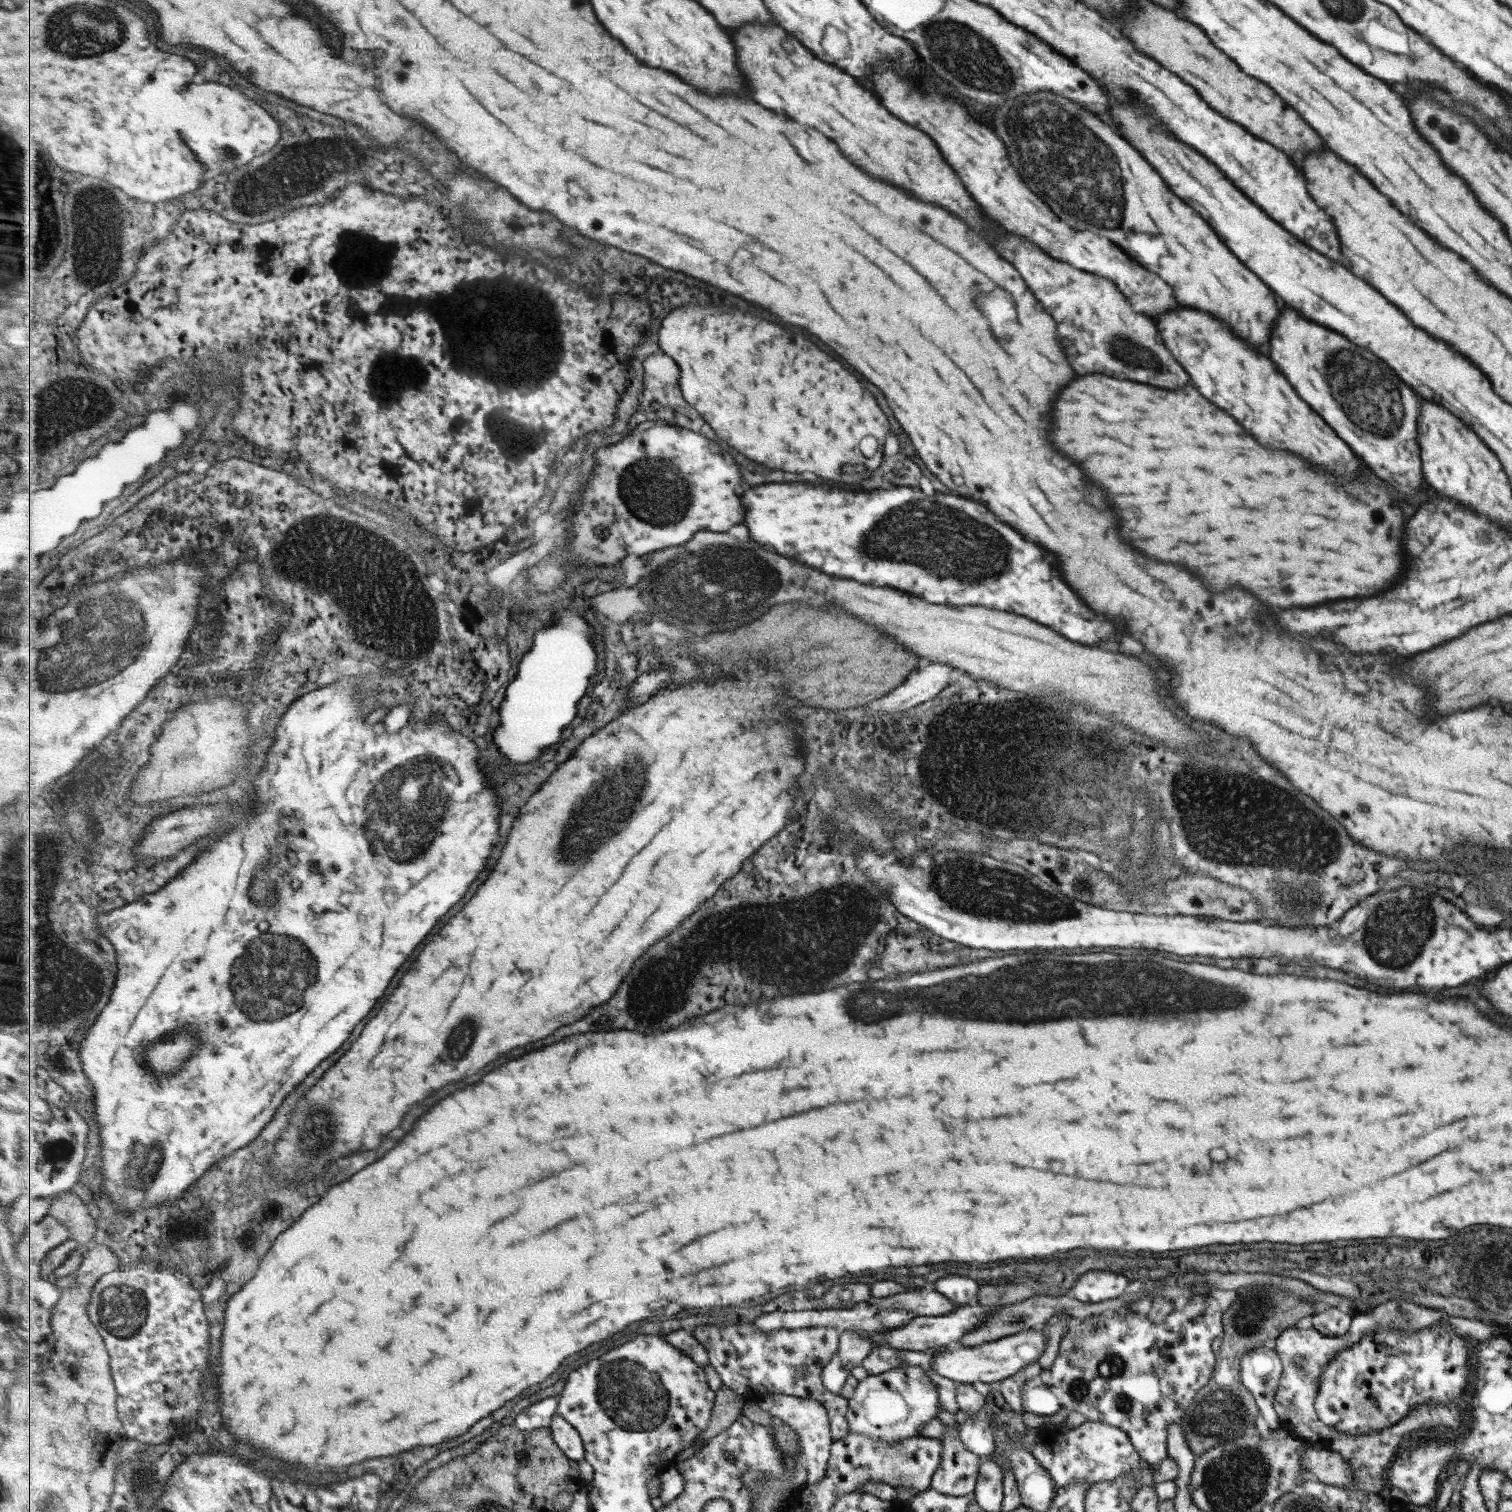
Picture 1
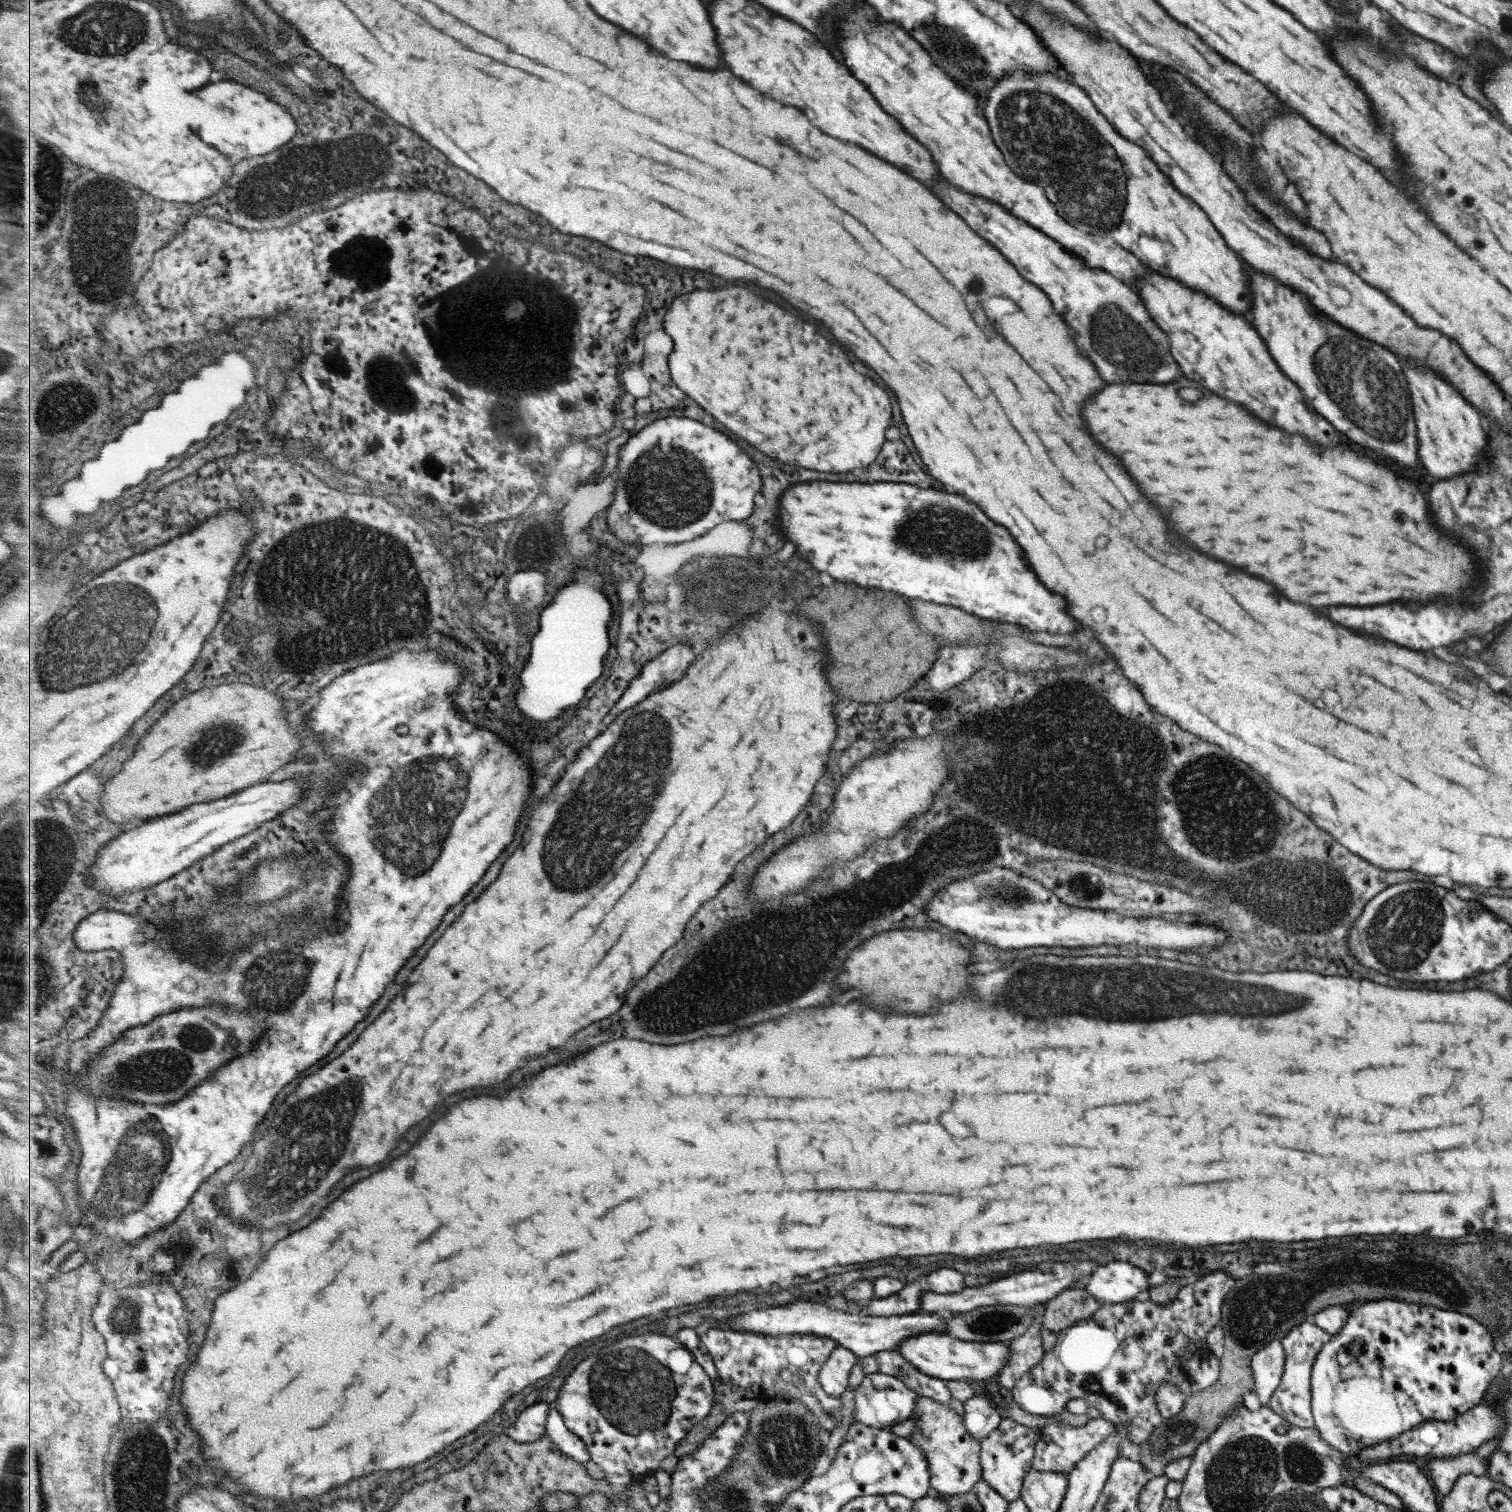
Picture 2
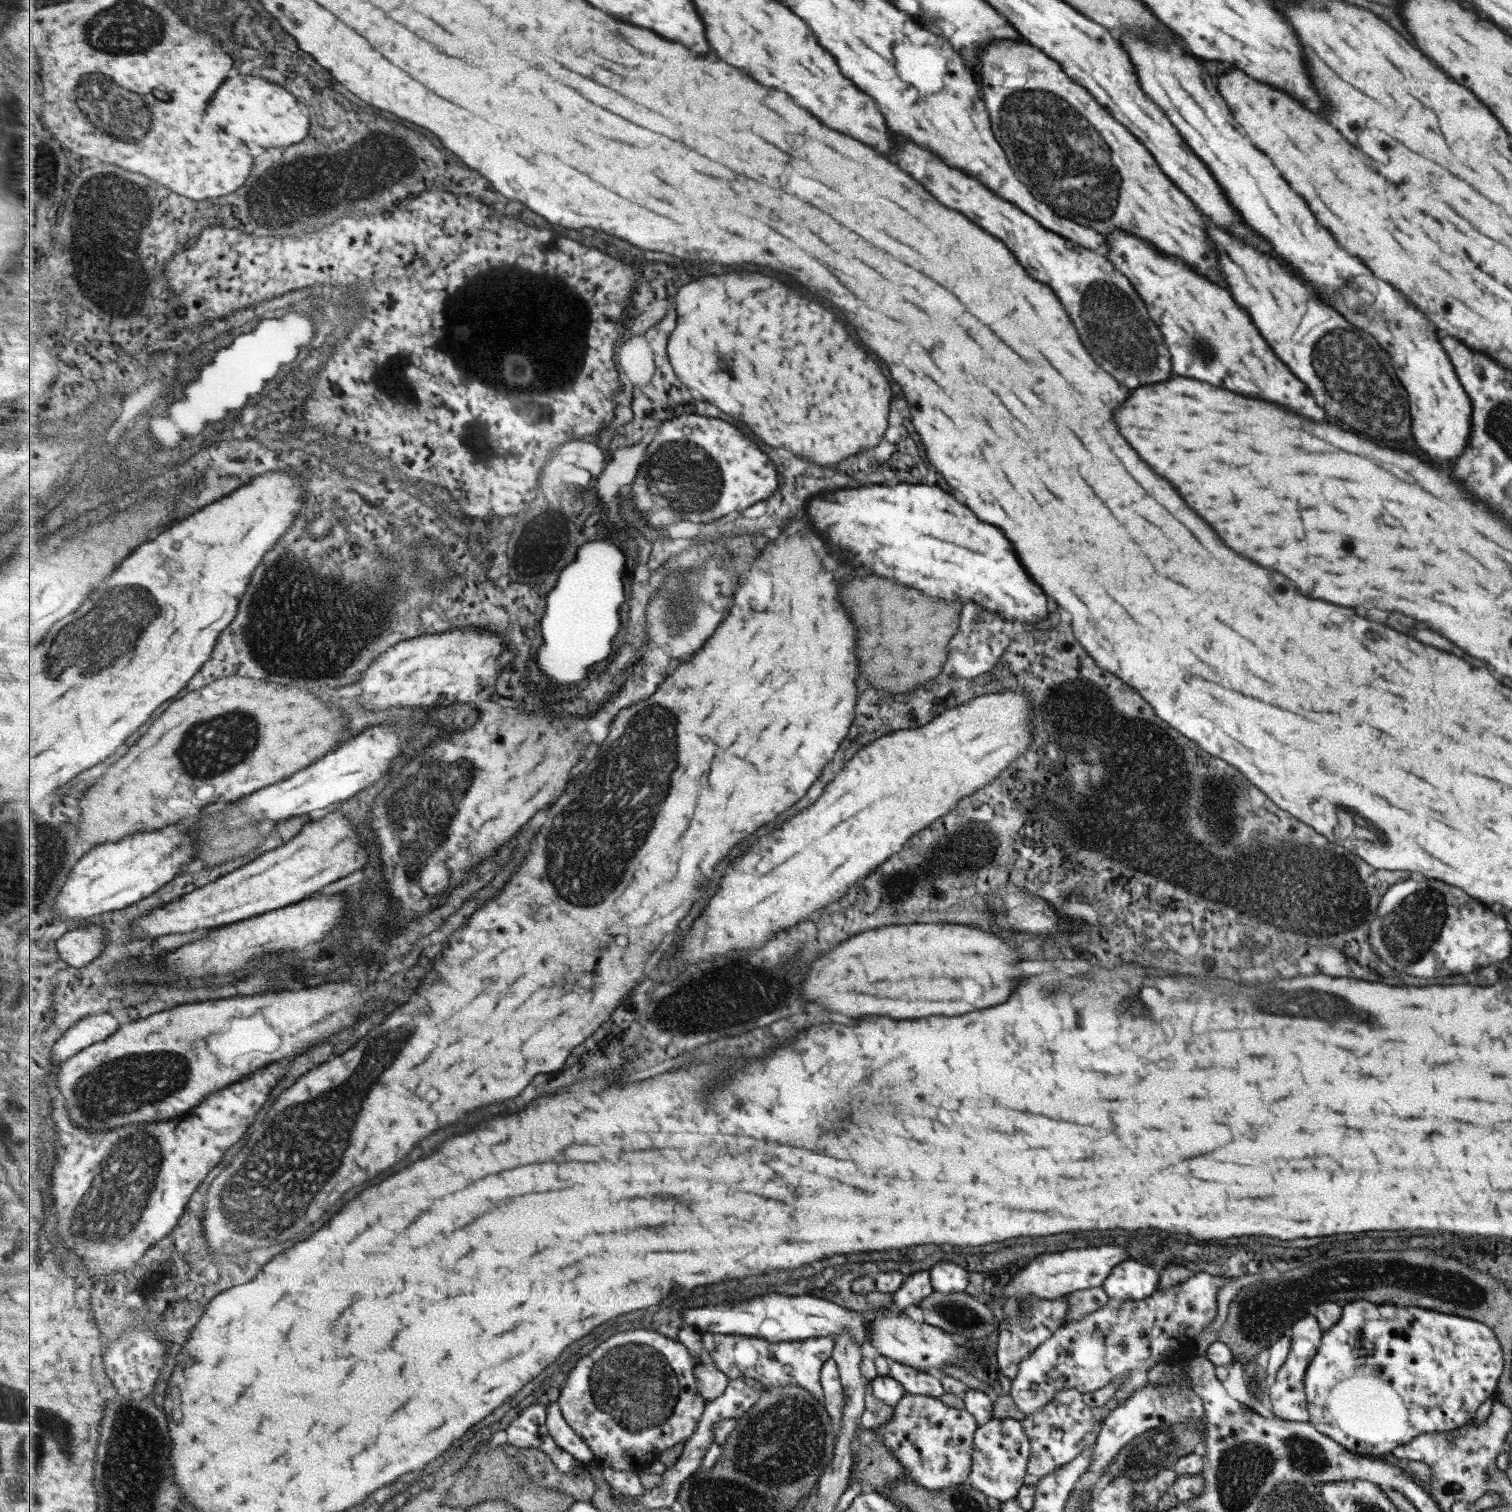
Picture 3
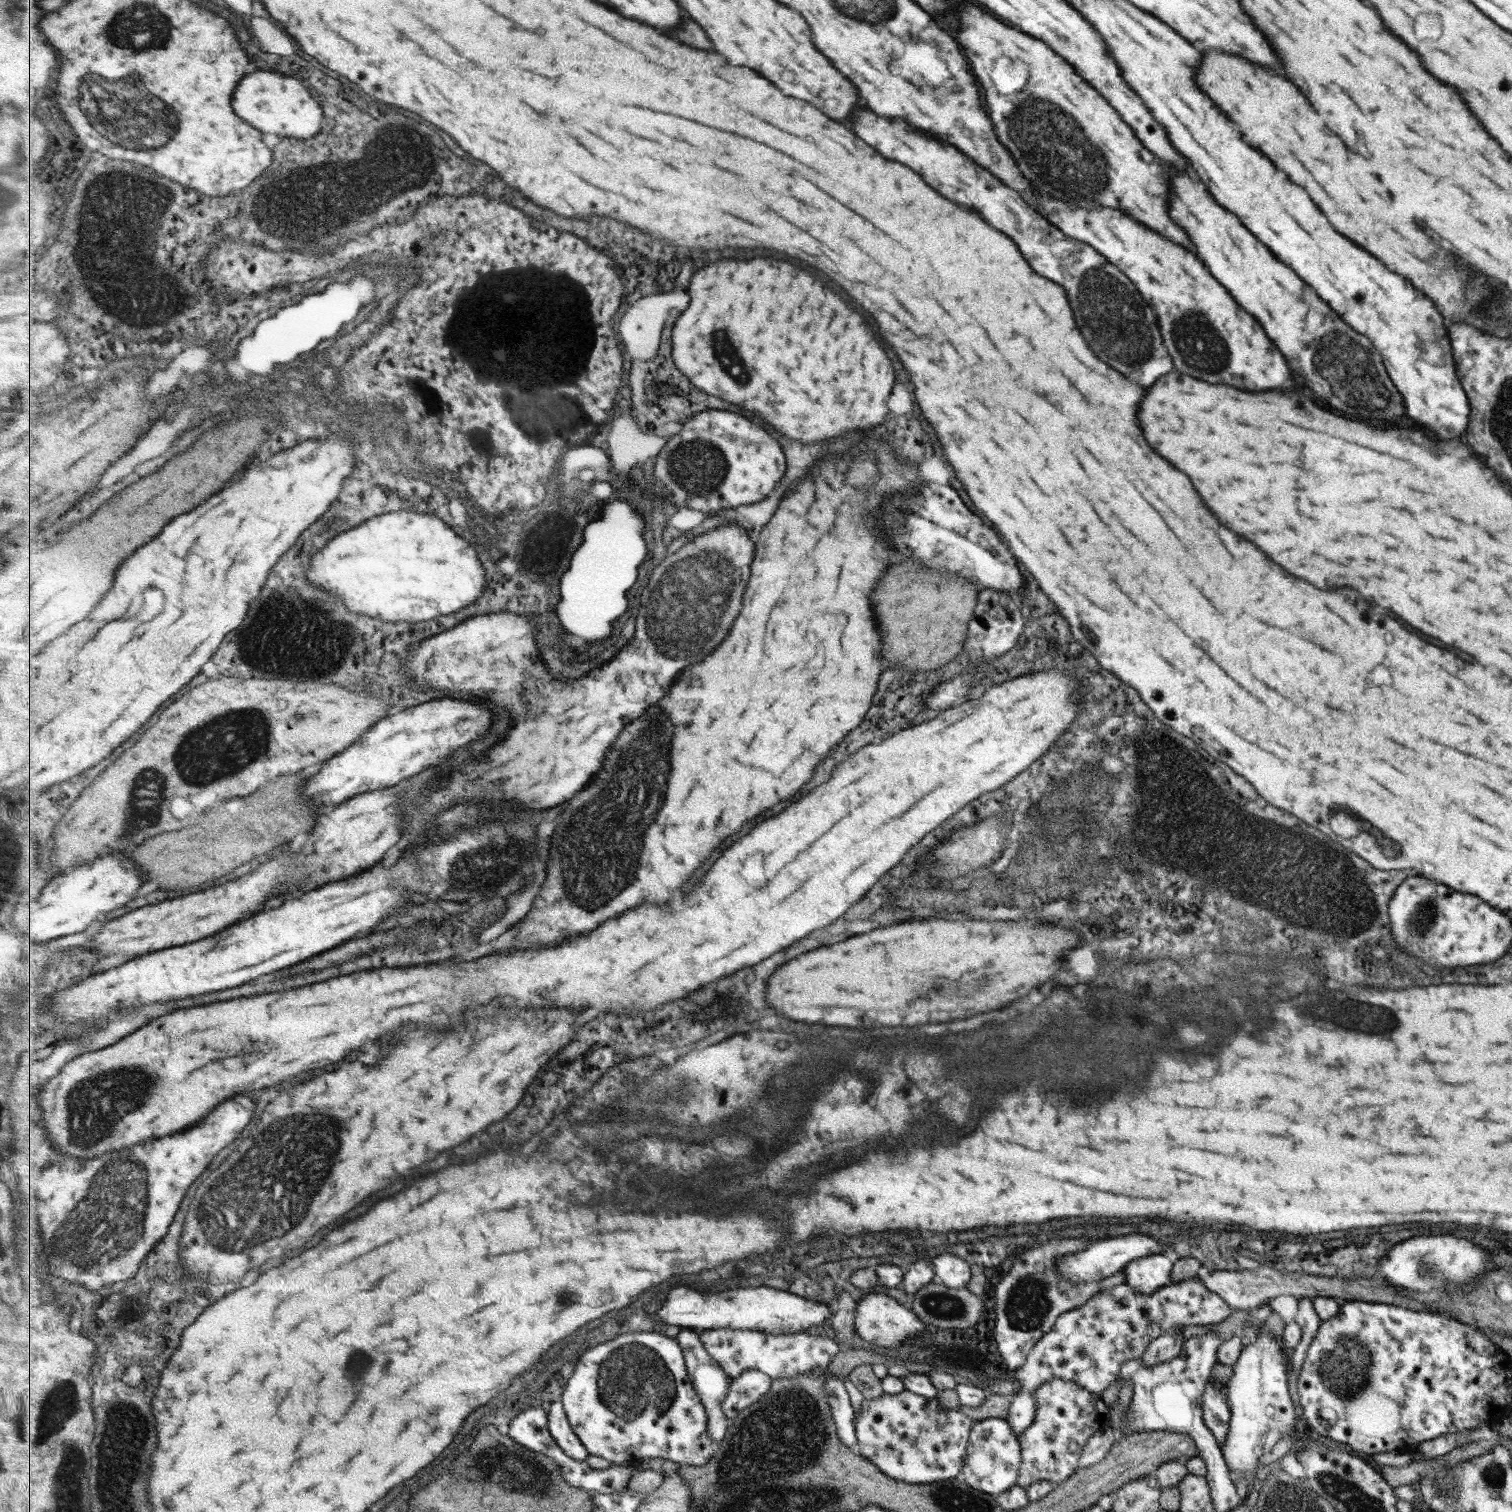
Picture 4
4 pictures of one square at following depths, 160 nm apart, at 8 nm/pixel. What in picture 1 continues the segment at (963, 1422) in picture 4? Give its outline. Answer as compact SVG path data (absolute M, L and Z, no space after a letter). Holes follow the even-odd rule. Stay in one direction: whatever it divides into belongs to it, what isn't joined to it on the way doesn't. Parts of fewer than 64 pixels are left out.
M940 1409L936 1418L946 1426L946 1430L939 1438L942 1444L941 1458L928 1487L947 1496L969 1494L974 1490L978 1466L984 1458L964 1447L957 1434L958 1424L954 1413Z

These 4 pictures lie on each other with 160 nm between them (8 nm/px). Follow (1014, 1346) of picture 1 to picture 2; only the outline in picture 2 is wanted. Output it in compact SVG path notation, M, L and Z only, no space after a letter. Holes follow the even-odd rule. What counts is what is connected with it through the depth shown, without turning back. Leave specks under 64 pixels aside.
M920 1332L898 1344L896 1350L920 1373L941 1380L959 1380L973 1383L998 1376L1008 1360L1007 1342L967 1342L951 1338L945 1332Z

